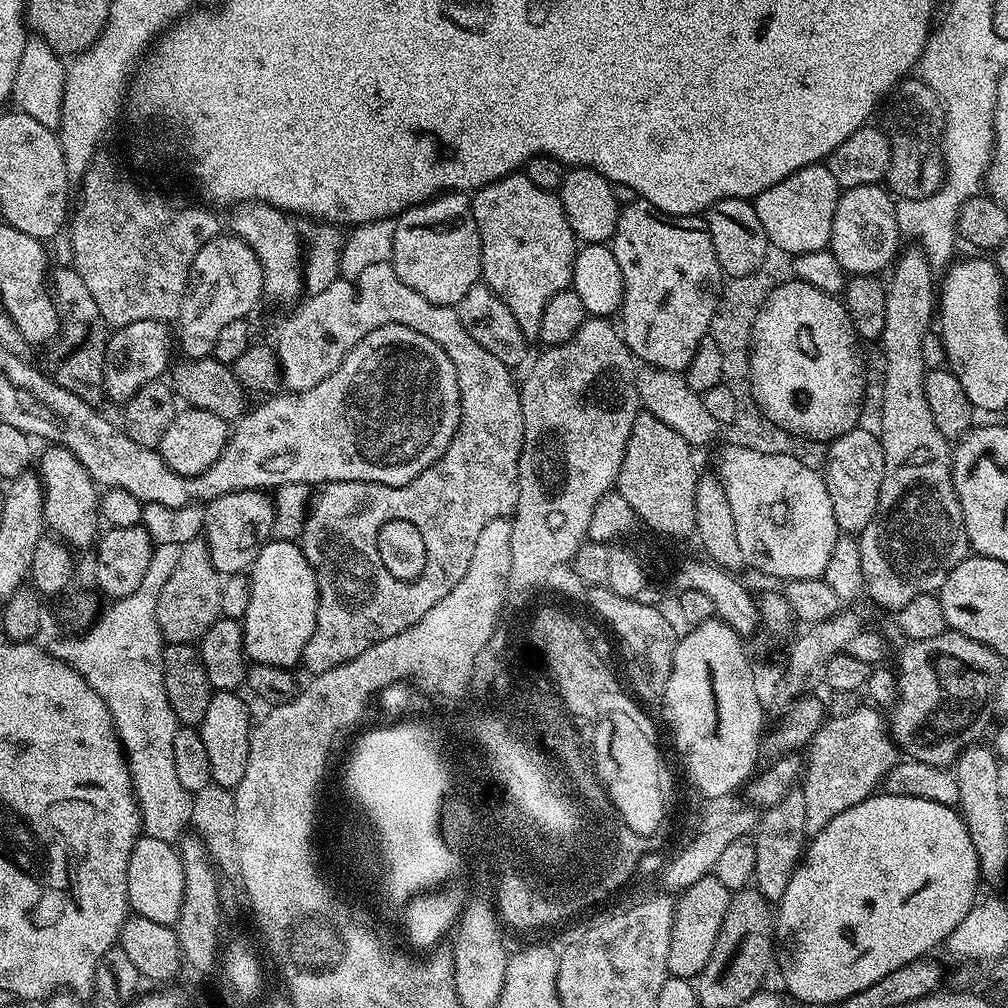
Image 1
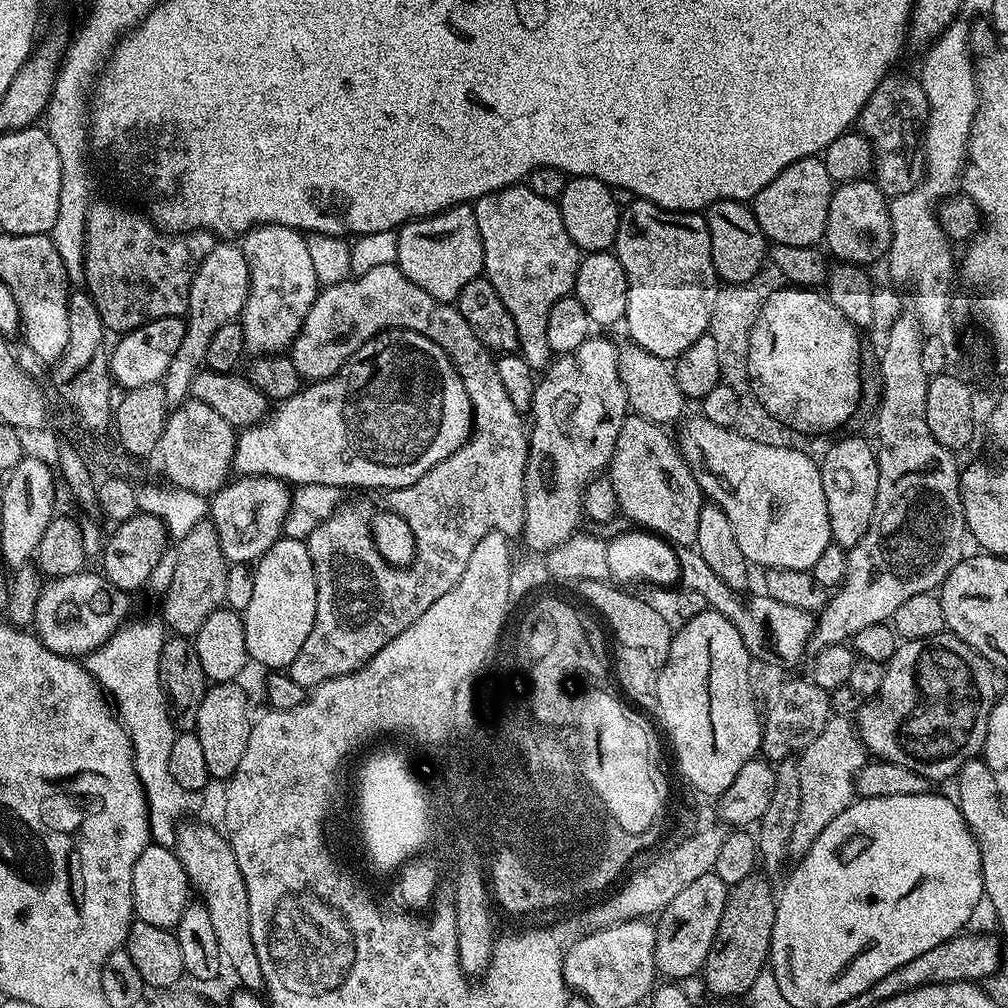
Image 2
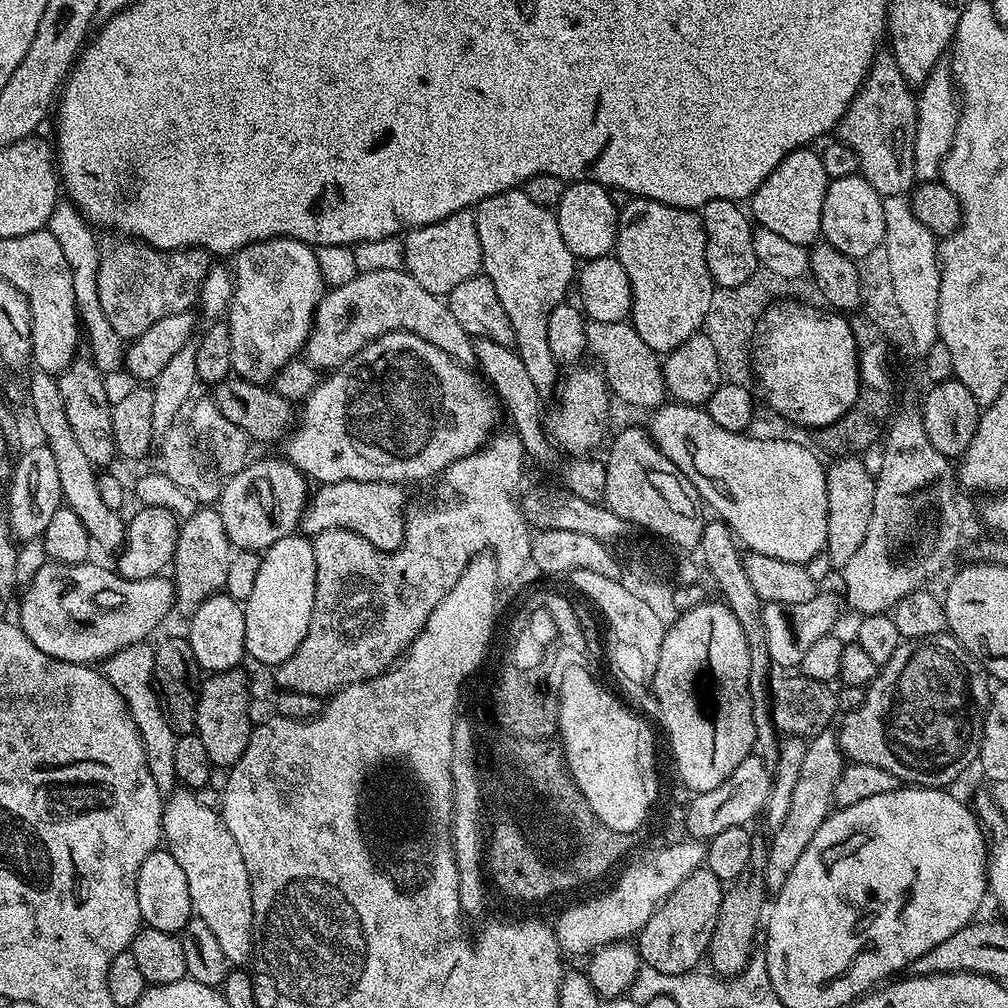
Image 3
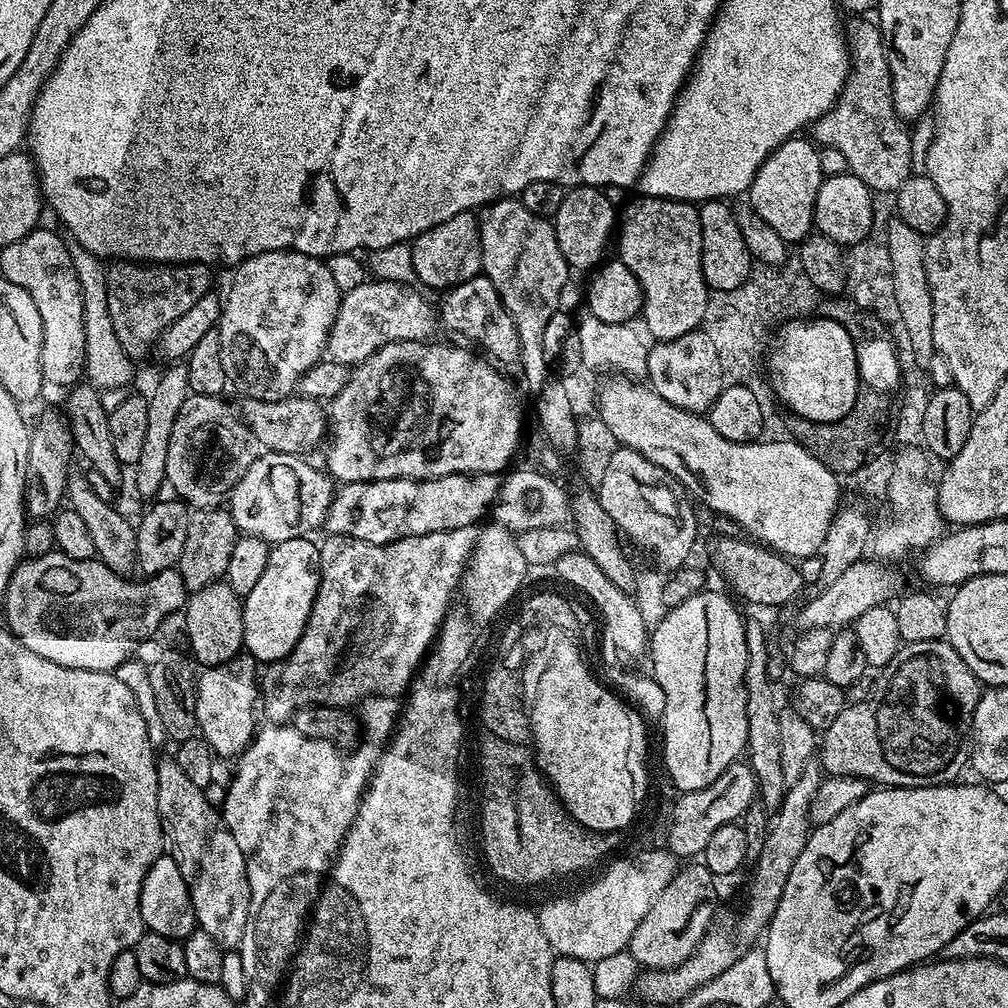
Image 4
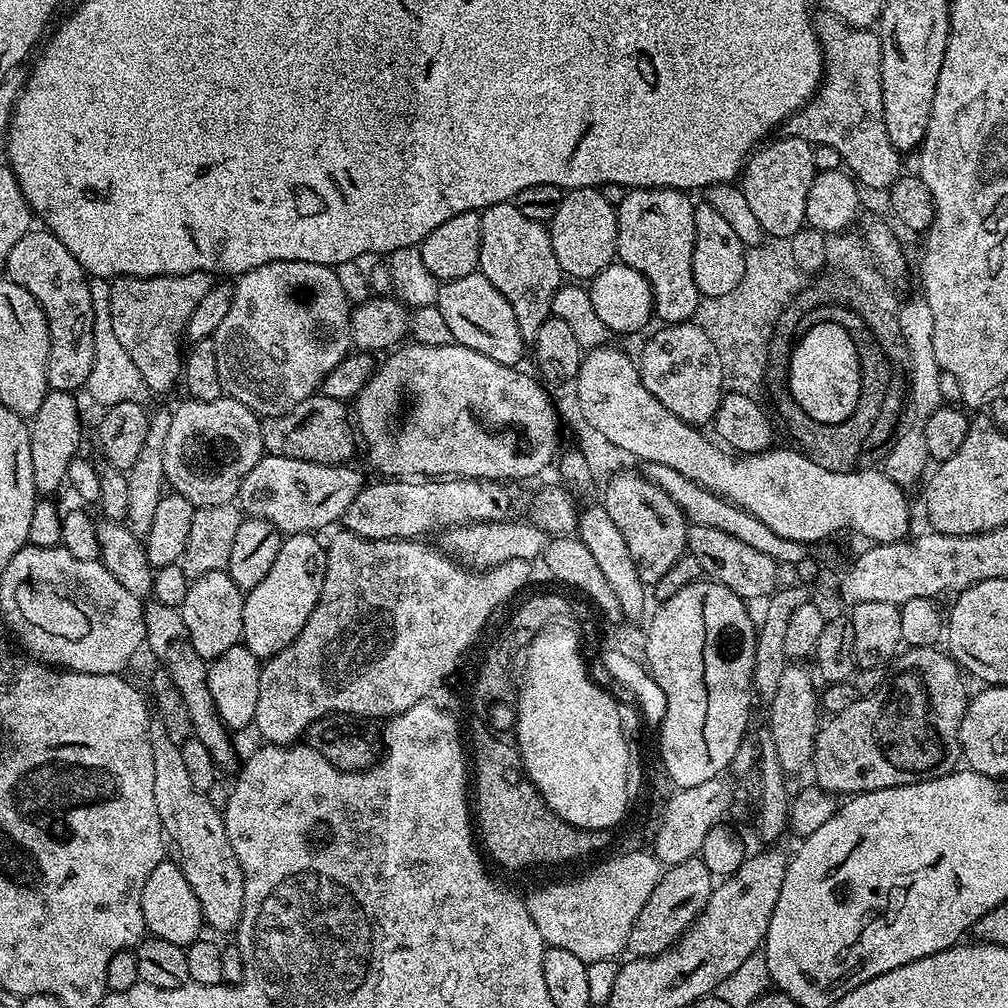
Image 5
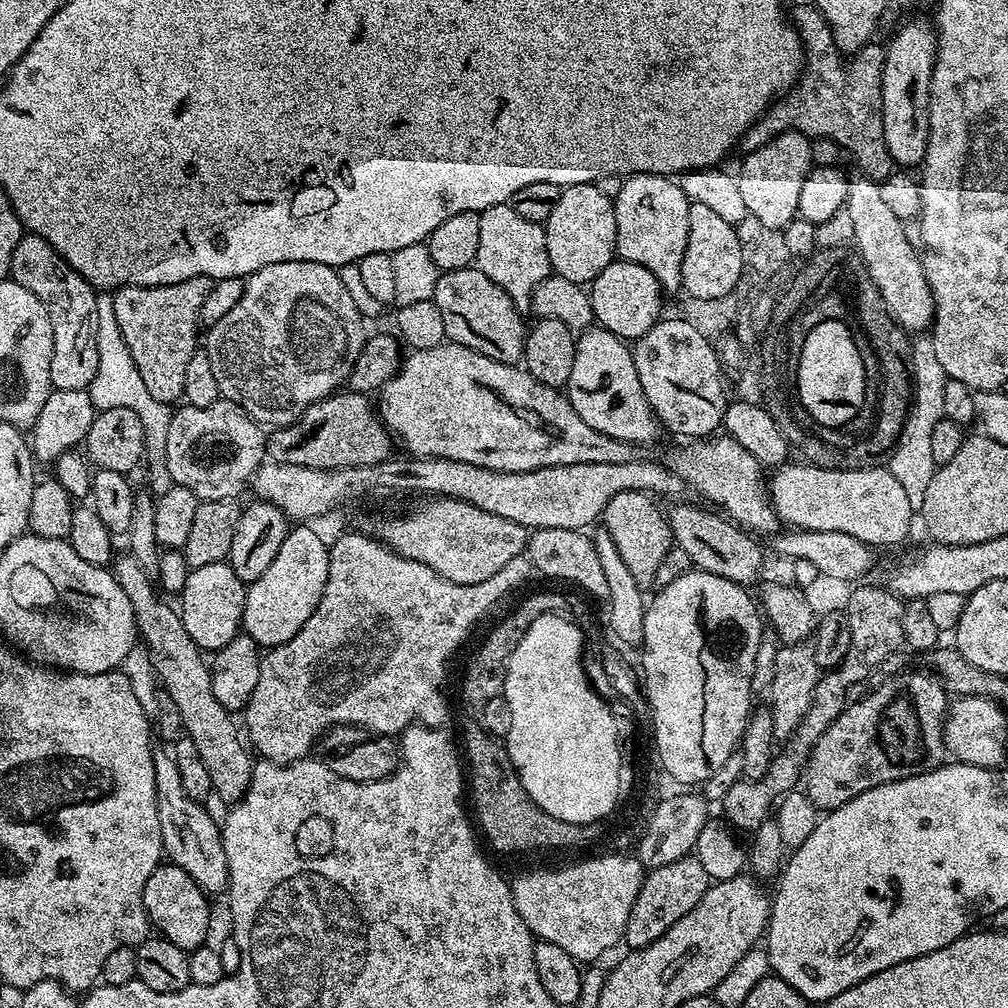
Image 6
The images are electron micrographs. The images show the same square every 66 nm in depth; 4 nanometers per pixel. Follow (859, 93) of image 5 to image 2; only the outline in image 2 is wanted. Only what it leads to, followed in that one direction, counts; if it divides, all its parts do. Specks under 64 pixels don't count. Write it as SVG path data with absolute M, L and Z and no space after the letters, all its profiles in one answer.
M896 75L885 76L874 94L870 94L858 121L858 131L872 143L872 153L876 159L874 183L889 198L914 191L924 179L924 157L918 153L922 148L922 133L928 119L926 94L919 79L915 75Z

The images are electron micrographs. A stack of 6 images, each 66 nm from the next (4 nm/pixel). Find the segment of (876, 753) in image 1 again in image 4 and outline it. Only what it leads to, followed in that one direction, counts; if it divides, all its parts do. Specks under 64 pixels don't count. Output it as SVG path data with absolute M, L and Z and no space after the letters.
M815 759L806 762L806 770L802 770L802 778L788 785L784 801L775 809L774 819L768 829L768 837L758 862L750 868L752 881L748 884L748 897L744 900L744 913L733 924L713 923L707 934L698 942L694 954L686 958L677 968L663 970L644 970L639 973L634 983L637 992L648 1004L668 1004L671 1000L681 1002L691 991L697 990L706 982L710 982L718 974L722 974L739 959L741 955L757 943L765 935L768 923L772 921L774 910L778 910L778 902L782 898L782 890L786 886L786 878L790 878L790 870L794 870L794 862L798 862L798 854L808 841L810 821L808 807L812 804L817 790L820 788L822 769Z

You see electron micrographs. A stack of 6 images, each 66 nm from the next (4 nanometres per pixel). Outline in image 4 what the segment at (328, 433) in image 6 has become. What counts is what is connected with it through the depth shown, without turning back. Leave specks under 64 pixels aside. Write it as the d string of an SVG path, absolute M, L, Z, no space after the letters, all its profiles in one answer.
M299 394L288 396L285 400L259 400L244 398L239 401L238 415L245 426L254 434L257 445L270 452L286 454L308 454L316 443L325 439L329 431L328 418L321 401L311 400Z

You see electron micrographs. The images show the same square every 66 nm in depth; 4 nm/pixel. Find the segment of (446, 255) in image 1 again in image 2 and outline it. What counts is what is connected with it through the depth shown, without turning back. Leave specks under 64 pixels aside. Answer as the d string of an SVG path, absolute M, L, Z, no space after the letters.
M455 204L445 212L412 220L398 229L398 258L395 265L402 270L418 290L426 290L430 298L447 304L459 301L462 290L470 281L477 279L484 270L484 247L476 221L476 210L472 204Z

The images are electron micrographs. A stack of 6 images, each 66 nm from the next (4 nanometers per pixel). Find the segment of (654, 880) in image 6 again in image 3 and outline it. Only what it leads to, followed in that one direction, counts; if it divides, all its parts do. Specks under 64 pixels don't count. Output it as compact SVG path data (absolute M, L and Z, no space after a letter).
M702 866L678 890L671 892L667 898L654 910L650 922L638 934L638 951L641 961L645 965L653 967L663 974L682 975L693 971L700 959L705 959L706 953L711 942L711 936L714 934L715 922L718 918L719 907L722 906L722 900L725 892L725 885L717 878L707 866Z

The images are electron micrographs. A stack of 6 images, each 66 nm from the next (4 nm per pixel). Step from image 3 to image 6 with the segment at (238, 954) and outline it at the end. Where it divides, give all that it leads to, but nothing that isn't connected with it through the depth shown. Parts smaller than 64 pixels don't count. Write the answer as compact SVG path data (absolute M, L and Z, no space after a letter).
M153 739L151 746L155 798L158 802L159 828L162 830L165 855L171 863L186 870L205 893L223 893L228 886L229 864L226 862L225 846L221 841L221 827L210 818L203 803L186 794L179 775L176 743L166 740L169 739Z

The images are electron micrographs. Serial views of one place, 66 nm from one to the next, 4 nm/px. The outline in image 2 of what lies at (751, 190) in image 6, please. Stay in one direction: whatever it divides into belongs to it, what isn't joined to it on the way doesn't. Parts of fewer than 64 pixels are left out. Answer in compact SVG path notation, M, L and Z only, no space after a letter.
M807 156L790 166L786 166L786 170L782 170L782 174L778 174L778 178L774 178L774 182L770 182L770 186L766 186L756 195L755 200L751 201L750 207L756 216L758 226L773 245L785 244L786 246L794 247L816 246L824 239L826 214L830 206L833 187L830 174L826 174L826 166L823 159L820 156Z

